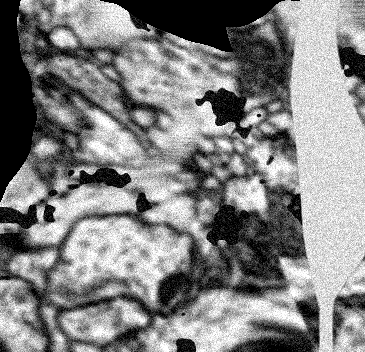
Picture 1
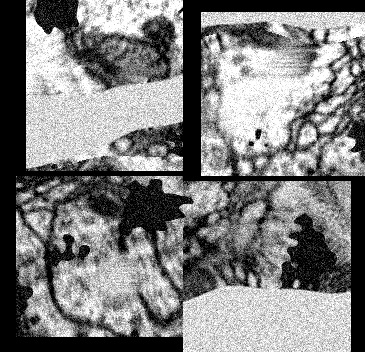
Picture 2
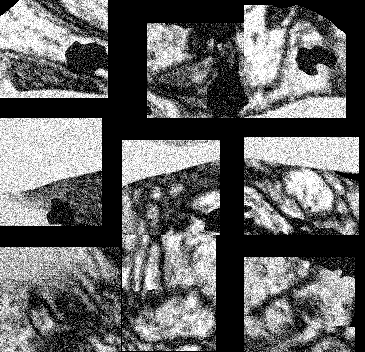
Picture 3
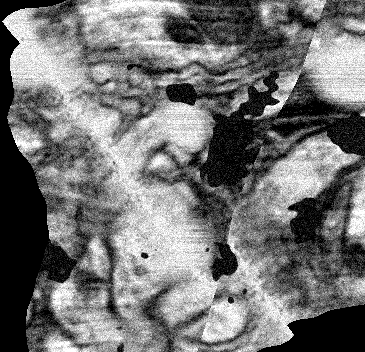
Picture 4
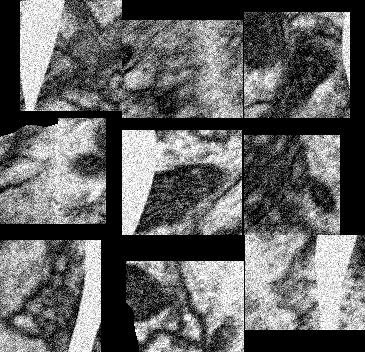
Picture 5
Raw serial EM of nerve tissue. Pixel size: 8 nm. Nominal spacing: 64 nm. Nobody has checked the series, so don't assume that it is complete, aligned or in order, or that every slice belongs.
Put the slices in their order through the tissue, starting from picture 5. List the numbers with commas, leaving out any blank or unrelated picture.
5, 3, 4, 2, 1

